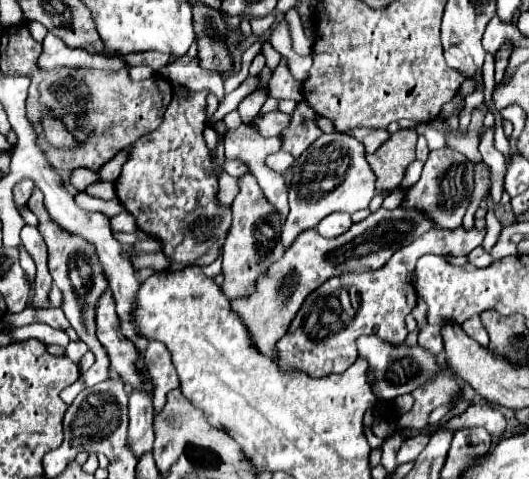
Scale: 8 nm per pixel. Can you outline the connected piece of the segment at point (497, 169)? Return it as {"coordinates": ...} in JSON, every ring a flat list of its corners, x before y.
{"coordinates":[[489,127,489,129,485,129,483,135,481,135,479,153,481,153,483,161,489,165,491,173,493,173,491,195,495,197,495,205,497,205,497,197,501,197,501,187,503,187,503,177,505,177,505,159,503,159,503,155,495,149,493,141,495,141,495,127]]}

